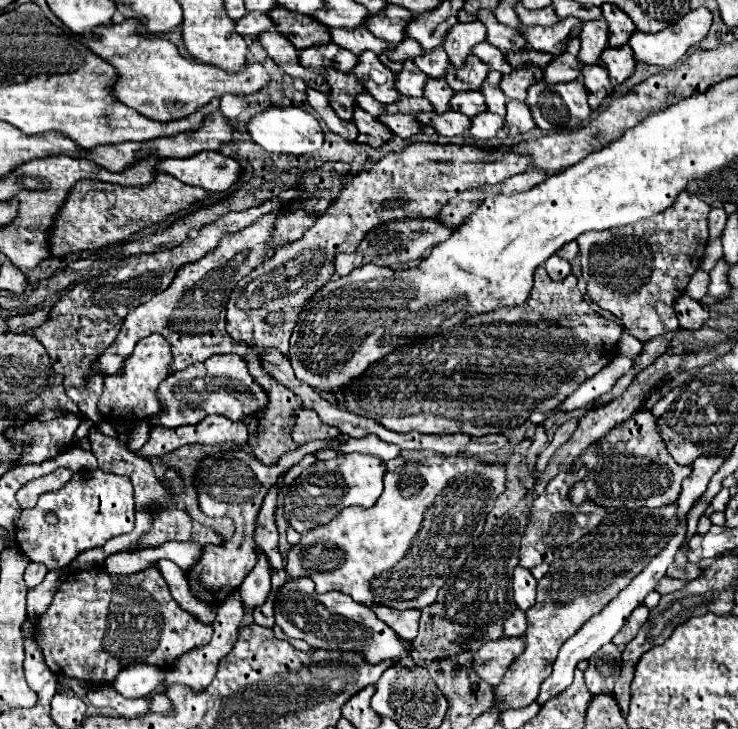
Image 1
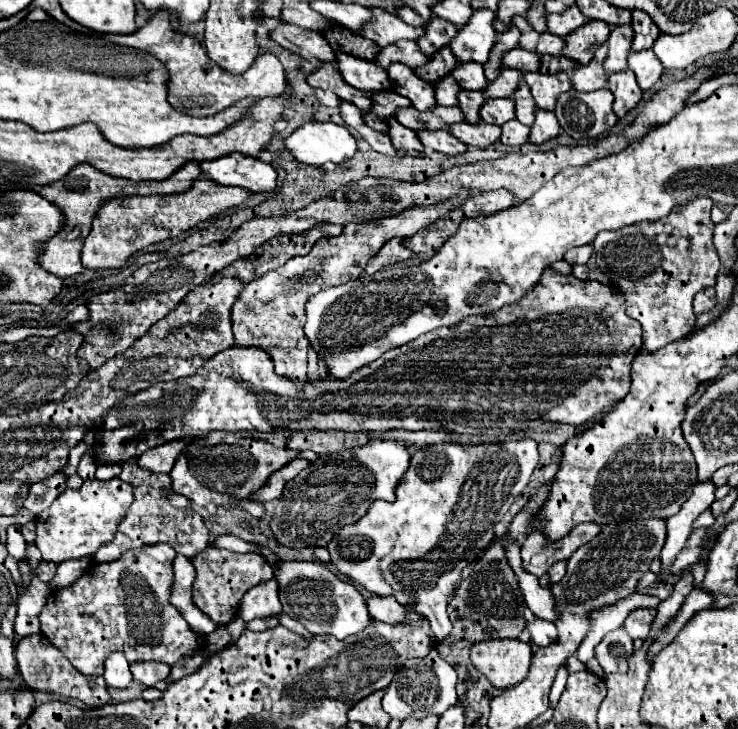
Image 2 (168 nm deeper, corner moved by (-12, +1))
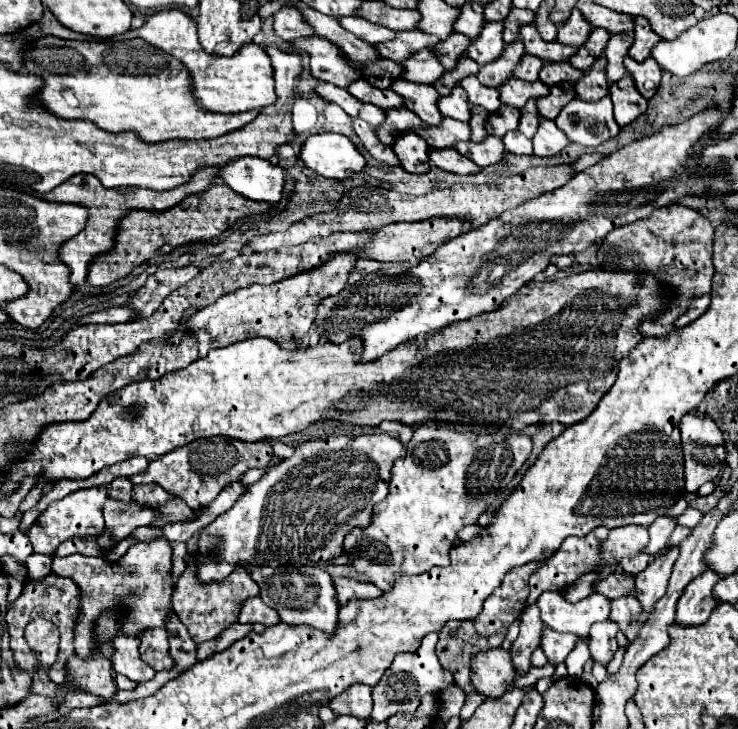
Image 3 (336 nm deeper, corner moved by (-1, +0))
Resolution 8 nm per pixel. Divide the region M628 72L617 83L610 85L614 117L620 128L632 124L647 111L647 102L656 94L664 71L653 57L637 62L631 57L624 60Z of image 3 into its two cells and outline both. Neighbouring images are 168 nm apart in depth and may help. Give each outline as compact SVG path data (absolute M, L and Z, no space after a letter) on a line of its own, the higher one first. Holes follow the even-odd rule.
M626 57L624 65L626 71L633 77L637 91L647 100L651 99L656 94L664 73L657 61L650 57L643 62L637 62L631 57Z
M629 73L617 83L610 85L609 93L614 105L614 117L620 128L632 124L648 109L648 100L637 91L633 77Z

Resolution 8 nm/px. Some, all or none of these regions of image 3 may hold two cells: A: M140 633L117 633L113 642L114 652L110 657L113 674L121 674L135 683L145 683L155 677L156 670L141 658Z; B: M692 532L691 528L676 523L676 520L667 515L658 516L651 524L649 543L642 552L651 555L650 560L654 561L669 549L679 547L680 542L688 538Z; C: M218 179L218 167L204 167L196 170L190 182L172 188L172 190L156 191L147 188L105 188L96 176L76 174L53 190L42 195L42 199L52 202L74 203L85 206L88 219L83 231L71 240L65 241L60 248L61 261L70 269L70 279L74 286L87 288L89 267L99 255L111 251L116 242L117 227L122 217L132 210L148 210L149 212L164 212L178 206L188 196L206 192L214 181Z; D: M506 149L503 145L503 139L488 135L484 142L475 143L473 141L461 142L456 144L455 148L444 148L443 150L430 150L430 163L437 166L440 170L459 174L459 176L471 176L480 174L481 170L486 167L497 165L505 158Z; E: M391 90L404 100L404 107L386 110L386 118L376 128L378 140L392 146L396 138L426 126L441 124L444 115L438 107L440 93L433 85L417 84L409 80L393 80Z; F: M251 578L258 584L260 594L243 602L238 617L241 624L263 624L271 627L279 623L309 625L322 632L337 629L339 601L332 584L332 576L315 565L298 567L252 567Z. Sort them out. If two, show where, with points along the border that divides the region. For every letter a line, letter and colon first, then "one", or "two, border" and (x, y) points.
A: one
B: two, border (676, 523), (664, 546), (651, 555)
C: one
D: two, border (454, 149), (475, 162), (481, 169)
E: two, border (403, 107), (410, 109), (426, 125)
F: two, border (258, 595), (264, 603), (268, 604), (277, 613), (282, 622)

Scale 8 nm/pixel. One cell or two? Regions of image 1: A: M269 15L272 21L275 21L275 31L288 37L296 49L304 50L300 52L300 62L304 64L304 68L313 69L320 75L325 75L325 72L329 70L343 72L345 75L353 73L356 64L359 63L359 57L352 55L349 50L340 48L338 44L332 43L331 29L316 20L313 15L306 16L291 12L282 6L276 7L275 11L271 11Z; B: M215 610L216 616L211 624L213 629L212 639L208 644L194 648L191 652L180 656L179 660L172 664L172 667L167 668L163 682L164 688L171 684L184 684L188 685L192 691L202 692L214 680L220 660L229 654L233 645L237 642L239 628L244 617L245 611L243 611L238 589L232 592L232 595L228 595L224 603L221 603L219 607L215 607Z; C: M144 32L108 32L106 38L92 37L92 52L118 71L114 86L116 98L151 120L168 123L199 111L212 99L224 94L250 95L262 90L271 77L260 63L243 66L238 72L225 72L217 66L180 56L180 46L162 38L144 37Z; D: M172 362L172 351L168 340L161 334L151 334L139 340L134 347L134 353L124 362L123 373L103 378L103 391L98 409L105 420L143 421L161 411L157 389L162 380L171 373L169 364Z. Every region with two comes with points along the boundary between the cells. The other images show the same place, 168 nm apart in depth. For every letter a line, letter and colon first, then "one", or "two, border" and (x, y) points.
A: two, border (331, 43), (310, 46), (304, 50)
B: one
C: one
D: one

